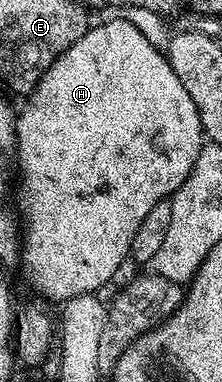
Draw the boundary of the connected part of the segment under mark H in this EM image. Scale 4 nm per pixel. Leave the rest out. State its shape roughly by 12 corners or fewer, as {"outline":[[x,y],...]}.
{"outline":[[94,23],[17,112],[23,265],[100,288],[203,133],[168,55]]}

